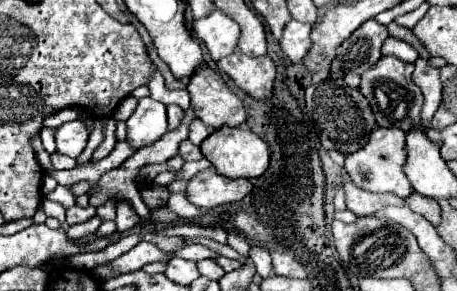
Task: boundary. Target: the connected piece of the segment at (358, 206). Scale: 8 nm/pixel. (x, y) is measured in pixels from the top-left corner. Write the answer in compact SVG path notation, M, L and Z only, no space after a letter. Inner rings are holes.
M352 182L344 184L344 192L346 192L346 208L352 210L356 216L370 216L372 212L380 210L382 206L402 204L402 198L398 198L394 194L366 192L366 190L356 188Z

